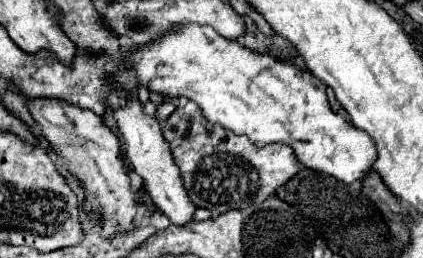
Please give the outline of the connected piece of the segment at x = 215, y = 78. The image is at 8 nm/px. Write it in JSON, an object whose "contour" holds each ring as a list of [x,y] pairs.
{"contour":[[[187,23],[177,33],[151,41],[145,45],[145,49],[125,51],[125,57],[129,59],[139,81],[149,91],[159,91],[169,99],[187,97],[195,101],[211,123],[223,125],[237,135],[247,135],[257,147],[267,143],[287,143],[295,151],[301,165],[319,173],[333,175],[343,183],[363,181],[373,171],[373,163],[377,159],[373,139],[331,111],[325,93],[327,85],[321,83],[321,79],[309,71],[301,71],[269,55],[253,53],[237,41],[217,35],[217,31],[213,31],[209,25]]]}

